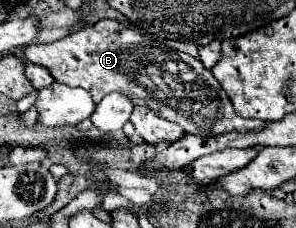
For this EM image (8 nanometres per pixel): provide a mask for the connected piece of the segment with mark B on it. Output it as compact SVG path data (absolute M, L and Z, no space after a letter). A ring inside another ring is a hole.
M98 20L62 40L26 46L22 54L28 62L48 68L56 82L88 90L94 104L110 92L120 92L128 96L134 106L150 108L162 118L178 124L186 134L258 132L268 126L264 120L244 120L238 116L218 80L198 58L186 52L174 52L156 36L140 34L118 20Z

